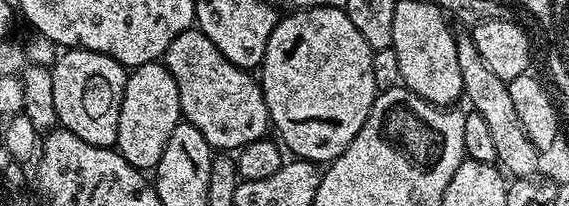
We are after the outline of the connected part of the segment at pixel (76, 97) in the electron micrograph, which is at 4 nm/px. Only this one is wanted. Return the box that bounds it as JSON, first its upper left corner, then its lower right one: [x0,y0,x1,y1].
[50,48,128,148]

